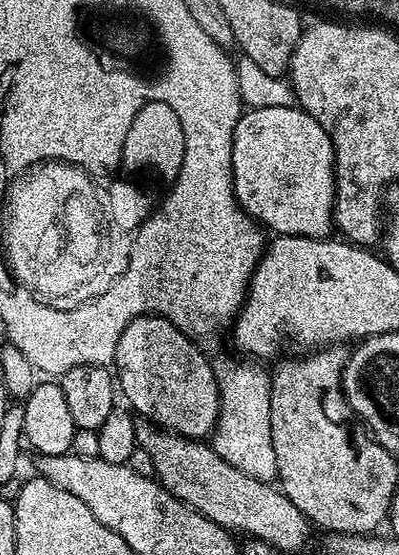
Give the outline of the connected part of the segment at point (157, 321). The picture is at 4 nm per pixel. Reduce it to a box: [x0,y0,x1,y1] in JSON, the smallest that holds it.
[113,314,219,440]

